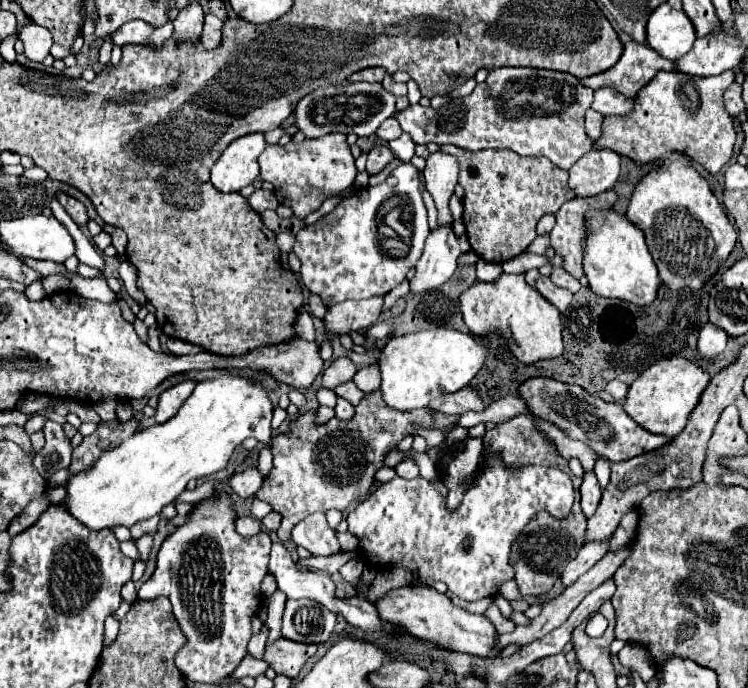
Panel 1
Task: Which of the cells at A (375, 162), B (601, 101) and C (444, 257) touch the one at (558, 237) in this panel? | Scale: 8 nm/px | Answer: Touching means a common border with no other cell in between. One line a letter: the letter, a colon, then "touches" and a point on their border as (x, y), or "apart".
A: apart
B: apart
C: apart

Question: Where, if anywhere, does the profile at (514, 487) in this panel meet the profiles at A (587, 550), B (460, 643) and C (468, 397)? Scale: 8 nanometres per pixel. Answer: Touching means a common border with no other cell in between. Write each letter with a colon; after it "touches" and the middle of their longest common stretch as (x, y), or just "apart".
A: apart
B: touches (419, 584)
C: apart

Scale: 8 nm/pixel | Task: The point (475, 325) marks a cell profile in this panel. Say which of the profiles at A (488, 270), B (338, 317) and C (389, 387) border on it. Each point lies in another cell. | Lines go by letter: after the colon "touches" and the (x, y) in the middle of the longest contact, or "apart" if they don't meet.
A: touches (491, 281)
B: apart
C: touches (479, 334)

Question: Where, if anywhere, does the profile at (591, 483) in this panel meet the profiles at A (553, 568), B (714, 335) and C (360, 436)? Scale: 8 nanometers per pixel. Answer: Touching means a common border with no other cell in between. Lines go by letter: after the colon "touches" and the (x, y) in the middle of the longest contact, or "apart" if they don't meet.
A: touches (583, 512)
B: apart
C: apart

